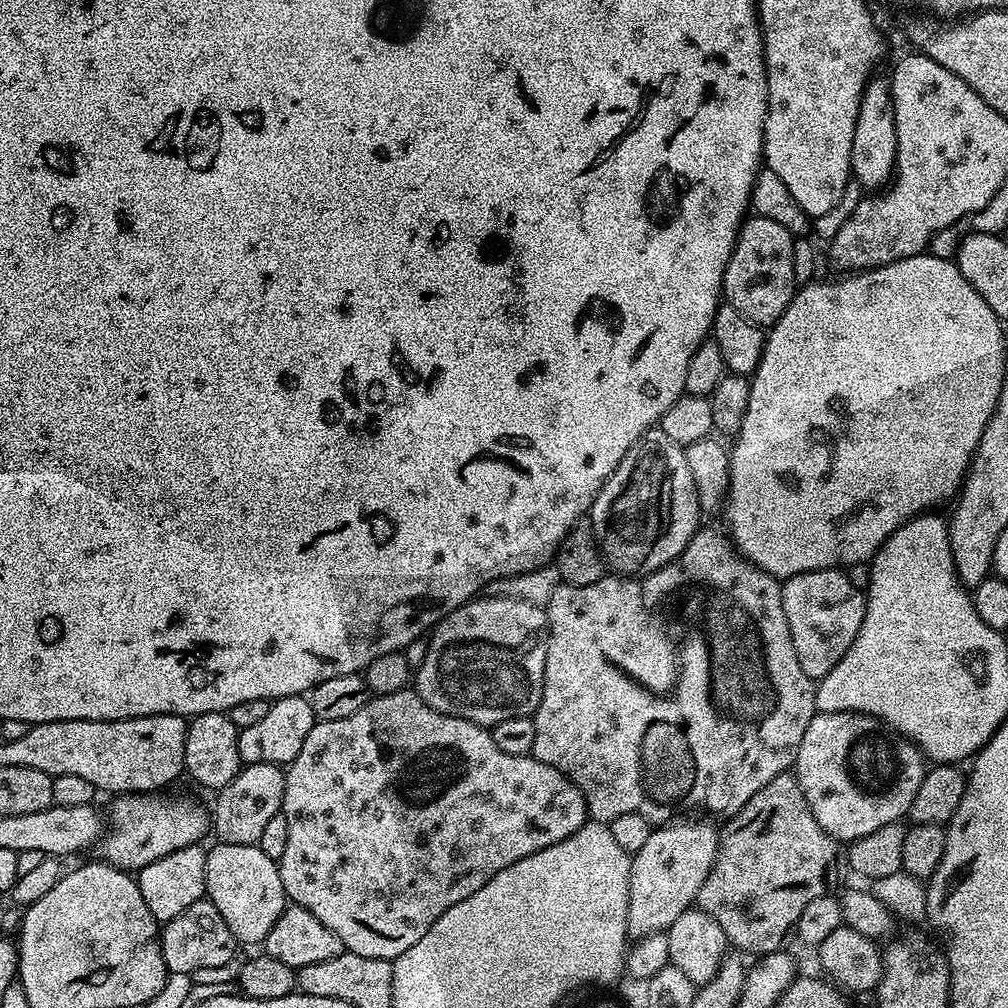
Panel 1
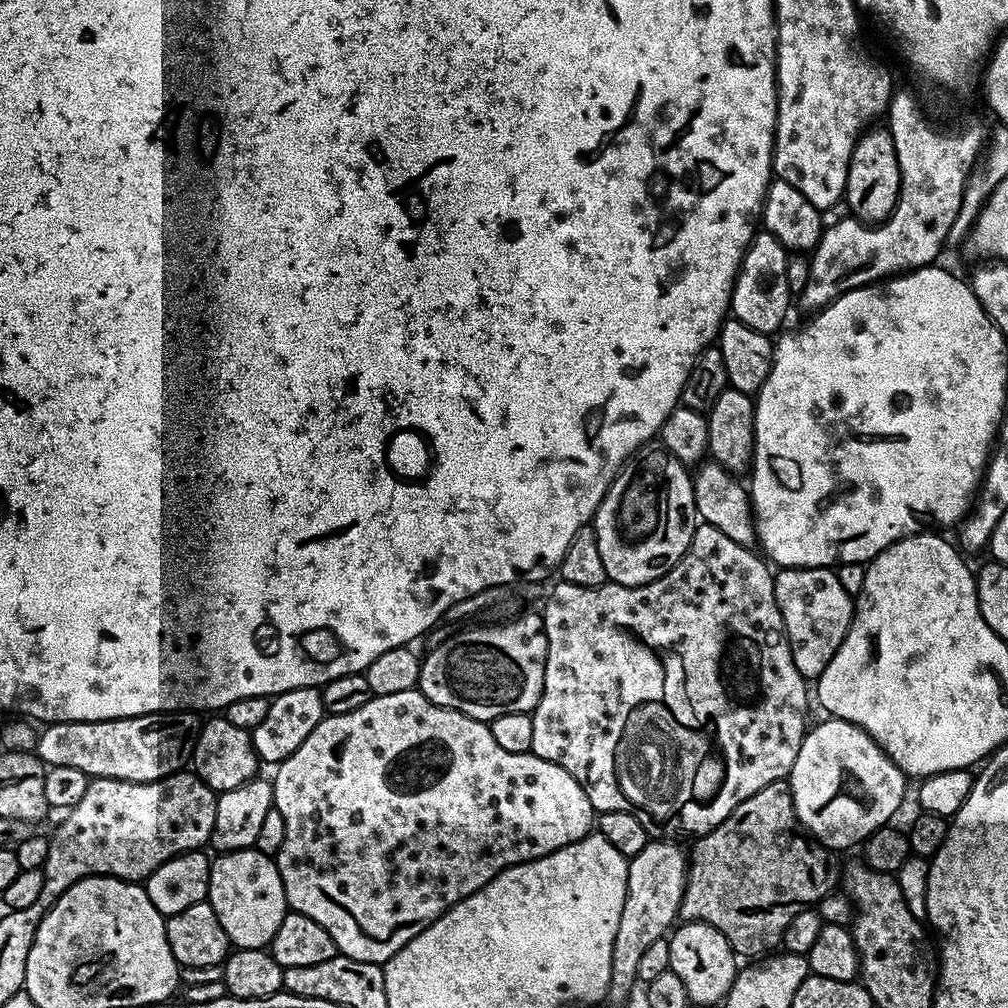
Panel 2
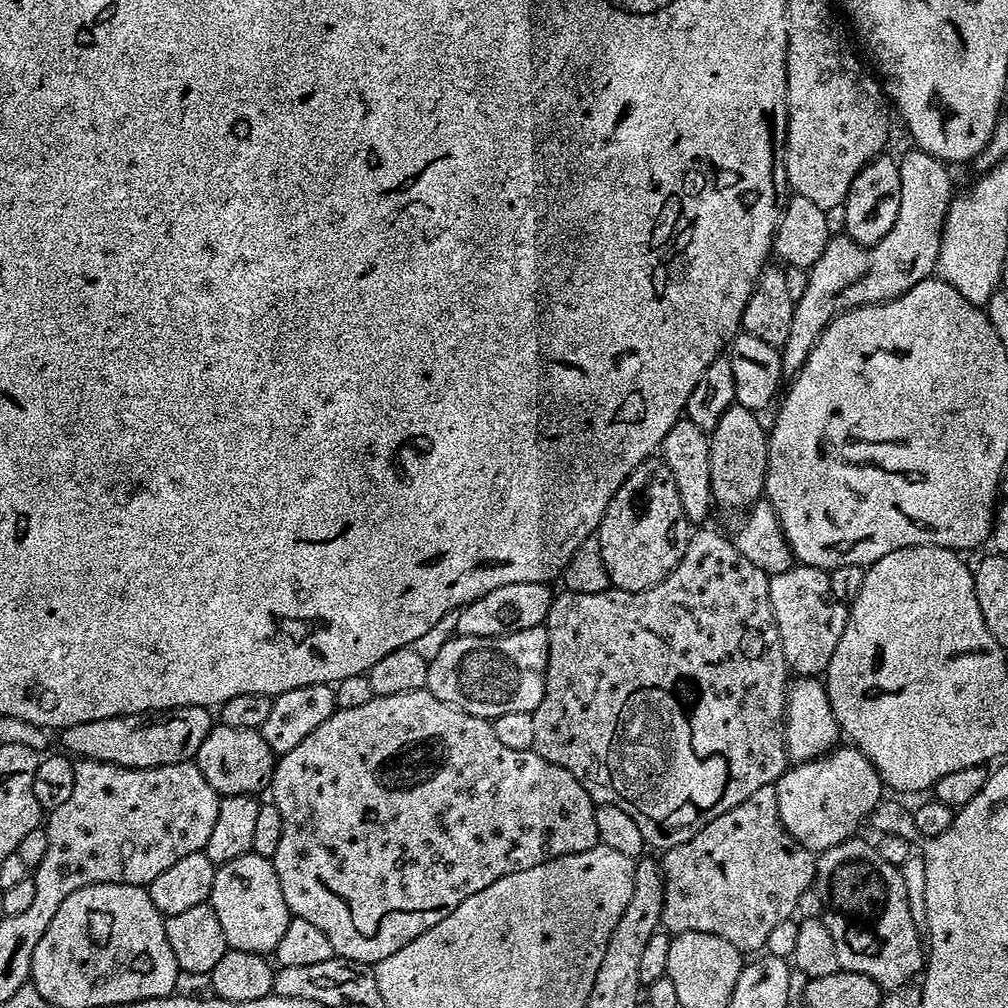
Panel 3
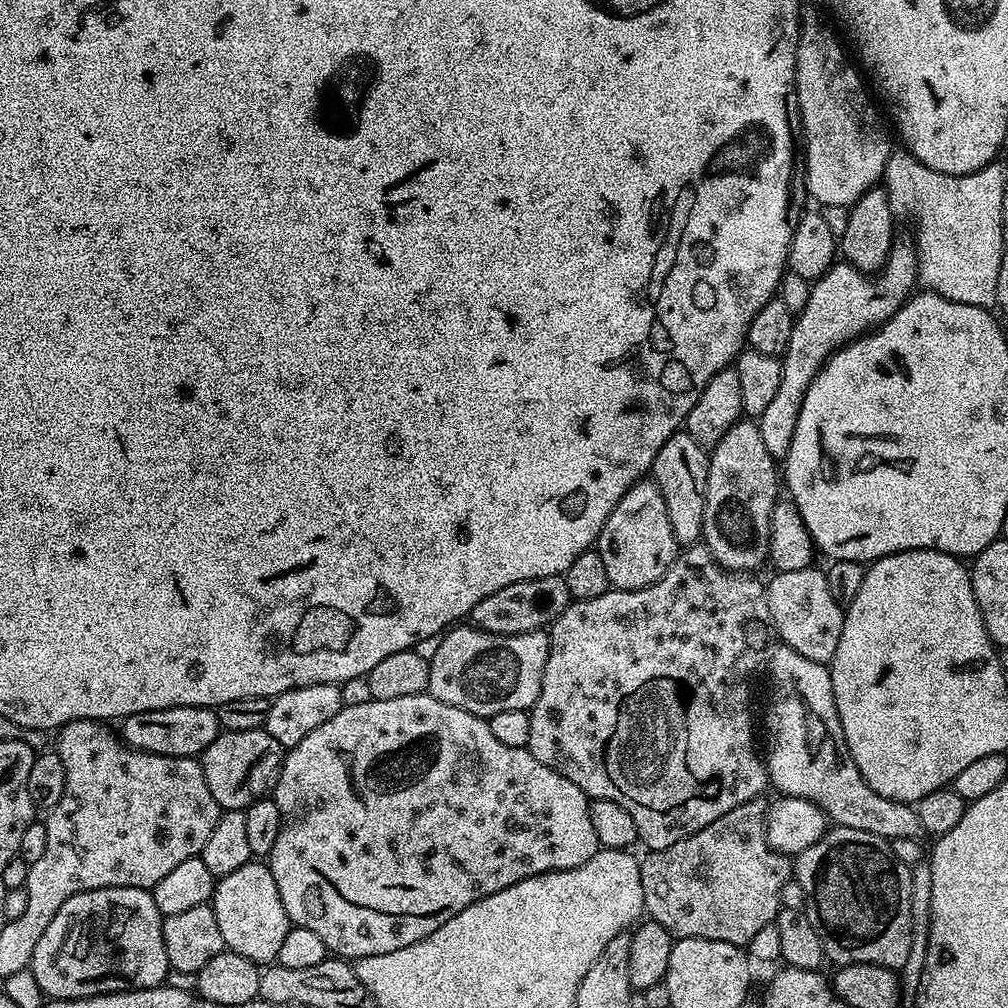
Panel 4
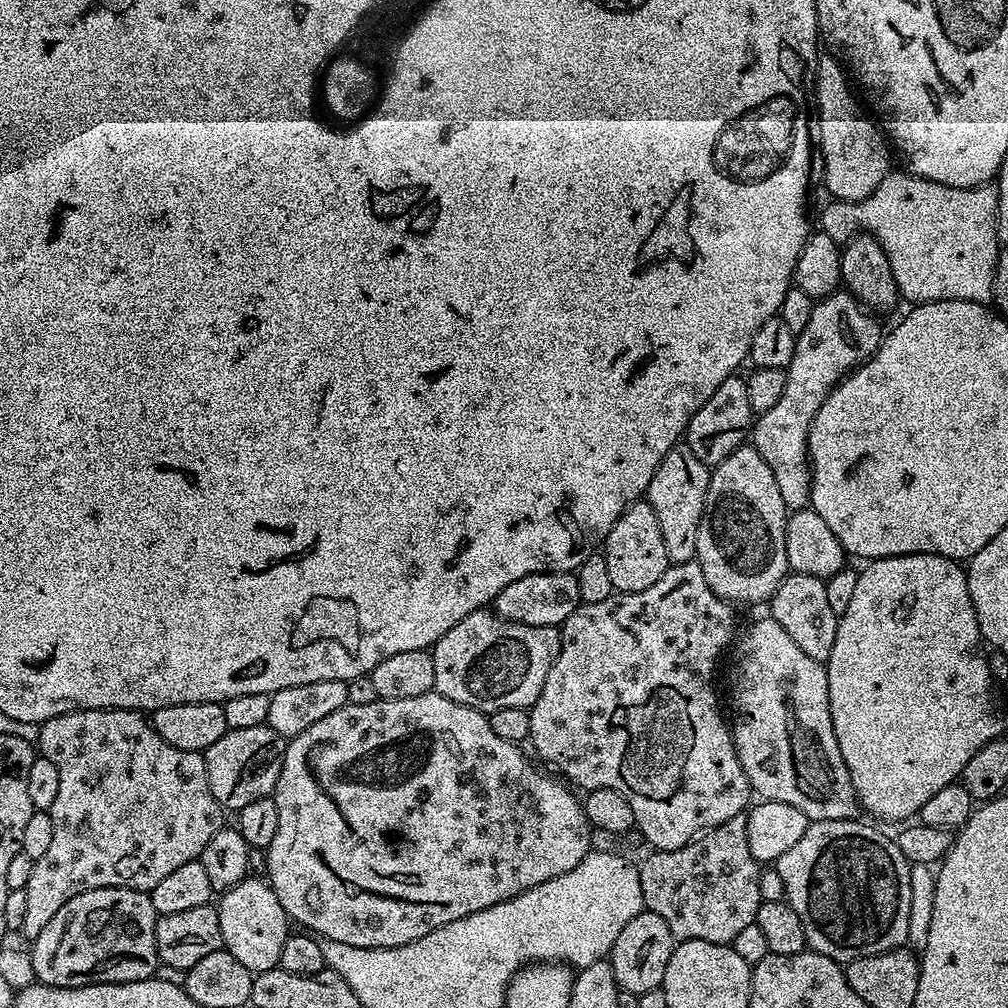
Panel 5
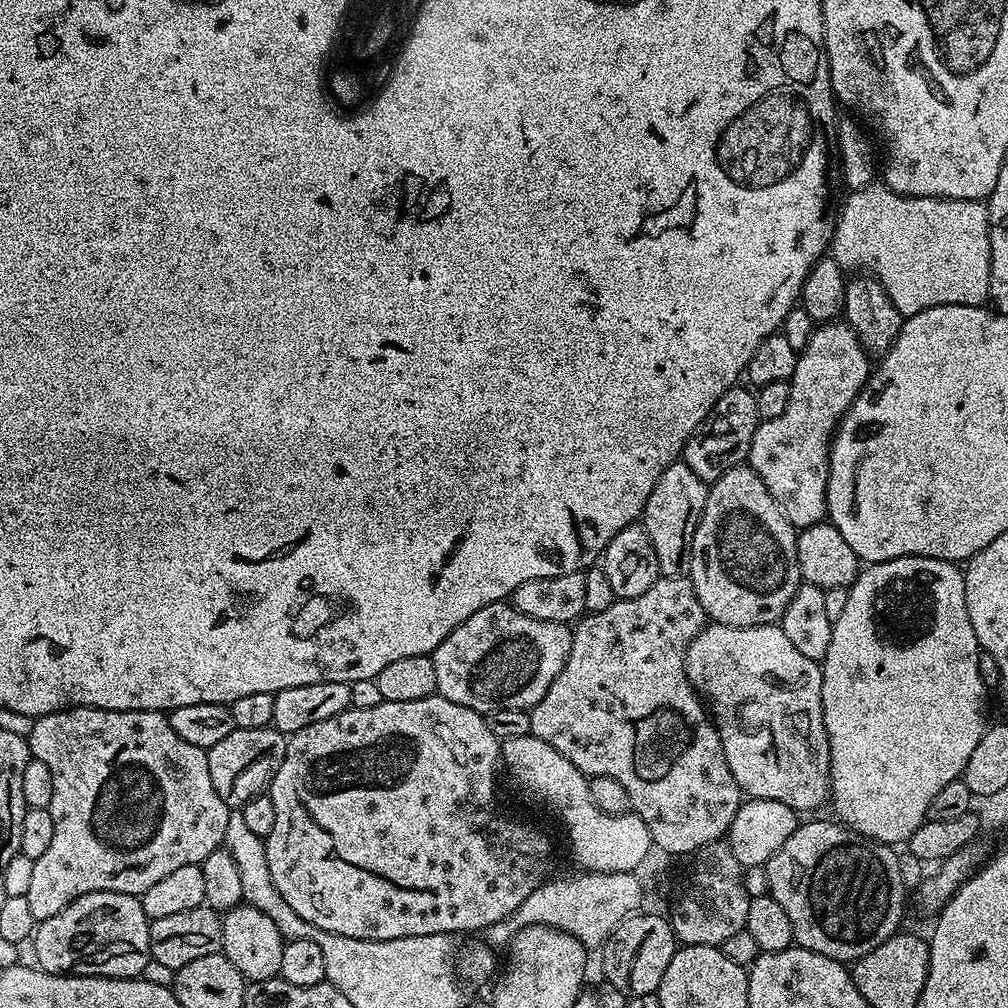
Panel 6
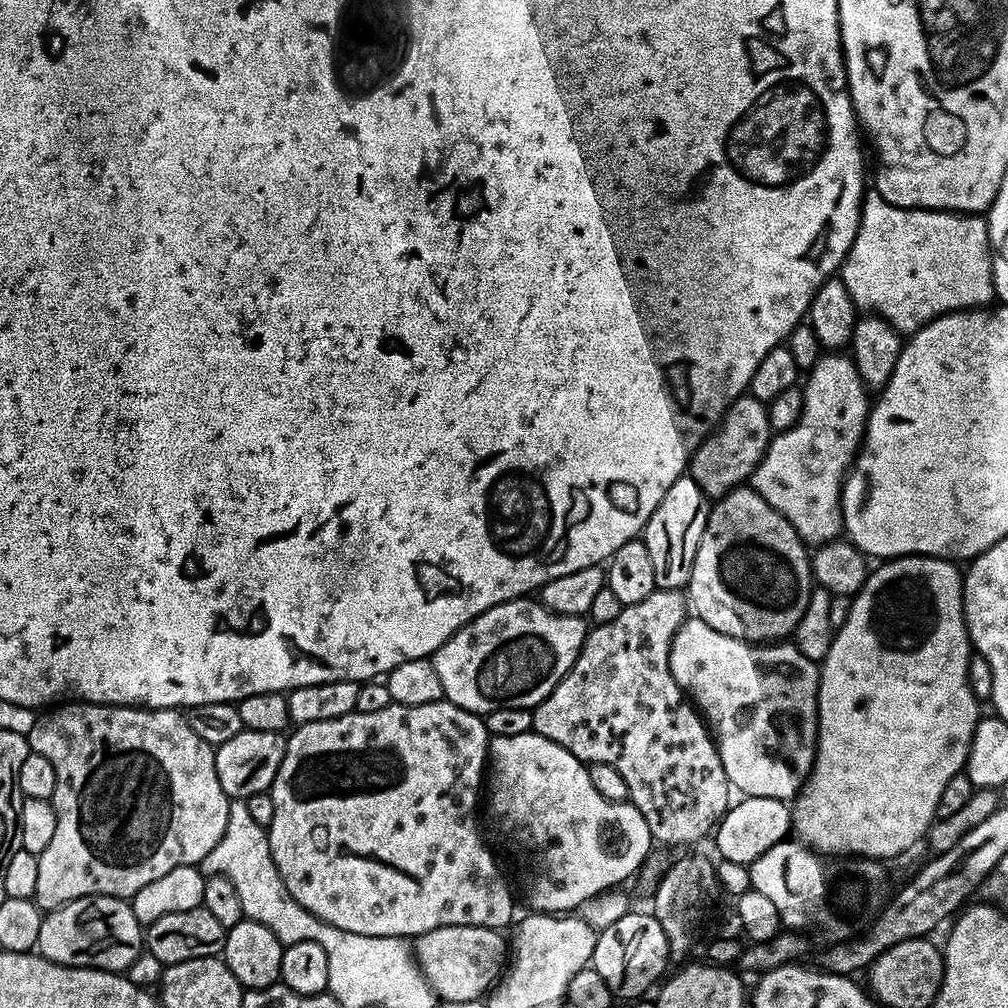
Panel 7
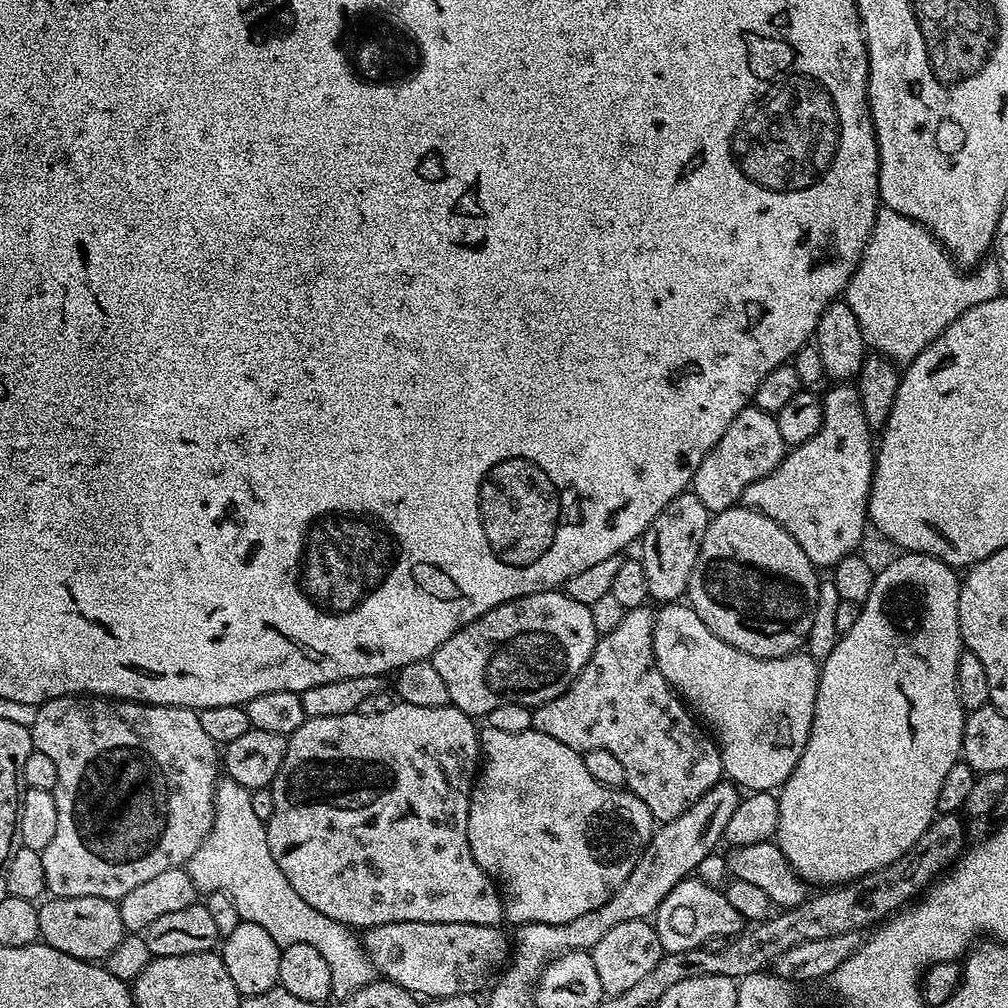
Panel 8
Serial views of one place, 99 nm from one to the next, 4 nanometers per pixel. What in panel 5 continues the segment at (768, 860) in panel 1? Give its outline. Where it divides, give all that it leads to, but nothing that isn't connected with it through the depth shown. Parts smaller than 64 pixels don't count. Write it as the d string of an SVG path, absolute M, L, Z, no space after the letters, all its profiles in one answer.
M741 814L709 828L694 837L689 844L678 850L649 851L644 861L639 861L640 881L644 907L658 914L658 918L670 926L670 934L679 942L701 940L715 944L732 944L746 926L756 923L756 915L761 906L760 873L761 865L750 854L750 842L746 842L747 815Z

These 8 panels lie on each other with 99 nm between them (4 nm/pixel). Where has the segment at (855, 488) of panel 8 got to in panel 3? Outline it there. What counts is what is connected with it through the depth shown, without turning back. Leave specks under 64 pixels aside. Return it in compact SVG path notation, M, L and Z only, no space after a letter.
M911 150L904 157L899 157L900 177L902 178L902 206L898 210L898 218L894 226L890 226L890 234L877 244L859 244L851 240L847 234L836 234L829 239L826 250L822 250L822 258L807 269L808 281L802 298L794 301L794 318L790 318L790 335L787 336L783 348L780 349L780 361L784 367L785 377L791 378L799 372L806 362L814 342L826 330L826 326L837 316L851 308L867 304L882 304L893 300L910 286L918 286L918 282L929 279L936 272L936 263L940 253L940 239L944 233L944 219L948 213L948 203L952 200L952 176L949 165L919 150Z

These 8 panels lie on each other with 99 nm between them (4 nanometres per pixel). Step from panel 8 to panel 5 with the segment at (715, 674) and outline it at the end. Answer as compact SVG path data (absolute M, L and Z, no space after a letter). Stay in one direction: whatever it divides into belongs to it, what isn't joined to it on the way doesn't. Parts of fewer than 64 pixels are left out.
M770 618L754 621L742 636L743 632L734 644L736 665L732 668L730 724L738 762L742 762L742 770L746 770L753 793L802 810L809 822L857 819L862 812L860 800L856 797L854 782L850 782L846 762L842 762L842 750L838 750L838 738L830 718L827 667L821 661L809 658L790 639L790 634Z

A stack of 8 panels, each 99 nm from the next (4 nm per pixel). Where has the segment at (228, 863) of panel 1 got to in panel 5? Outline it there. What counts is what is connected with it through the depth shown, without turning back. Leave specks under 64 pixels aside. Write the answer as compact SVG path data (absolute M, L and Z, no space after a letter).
M249 878L238 882L238 886L229 888L219 900L216 913L218 926L222 926L223 951L234 954L253 974L277 967L282 958L282 946L286 946L290 934L290 921L267 879Z

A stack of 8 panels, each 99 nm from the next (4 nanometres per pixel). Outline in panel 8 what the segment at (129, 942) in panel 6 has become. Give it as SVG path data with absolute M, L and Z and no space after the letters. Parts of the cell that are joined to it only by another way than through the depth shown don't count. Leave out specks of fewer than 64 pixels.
M48 898L45 904L39 905L40 913L38 914L38 926L40 927L39 939L48 944L54 950L62 950L62 954L70 954L79 960L90 960L93 962L107 961L108 955L122 942L126 935L126 929L120 910L115 900L106 898Z

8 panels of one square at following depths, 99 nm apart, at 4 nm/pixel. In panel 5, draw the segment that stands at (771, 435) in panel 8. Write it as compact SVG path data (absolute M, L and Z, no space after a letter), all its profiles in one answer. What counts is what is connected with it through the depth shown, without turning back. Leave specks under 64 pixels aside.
M733 374L706 398L706 402L688 419L686 433L686 447L694 450L694 458L698 462L715 466L720 464L727 456L734 454L749 439L754 423L754 413L750 406L750 393L746 390L747 379L743 375Z

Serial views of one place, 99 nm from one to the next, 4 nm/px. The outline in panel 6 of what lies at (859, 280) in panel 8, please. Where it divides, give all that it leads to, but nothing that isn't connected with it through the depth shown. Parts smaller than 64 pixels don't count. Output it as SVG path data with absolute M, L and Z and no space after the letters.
M883 182L867 184L865 188L858 188L847 193L844 205L840 208L840 217L834 220L830 255L846 270L859 270L864 274L871 274L879 280L880 285L890 294L894 306L906 318L918 314L922 310L930 310L934 306L950 306L951 304L965 304L966 306L984 306L990 300L990 234L988 233L988 206L979 200L951 200L937 196L903 196L890 190Z

